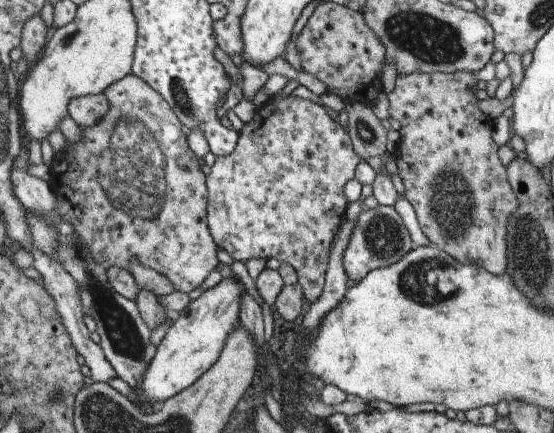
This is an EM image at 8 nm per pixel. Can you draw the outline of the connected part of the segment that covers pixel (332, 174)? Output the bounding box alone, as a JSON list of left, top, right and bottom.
[206,95,361,303]

